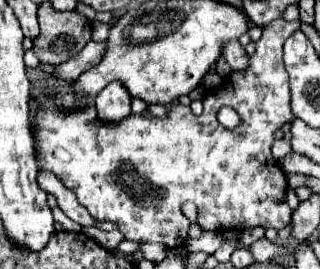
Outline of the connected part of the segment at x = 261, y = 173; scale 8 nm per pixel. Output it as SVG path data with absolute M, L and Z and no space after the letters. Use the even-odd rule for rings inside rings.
M284 18L264 26L262 36L256 42L256 52L250 56L248 70L232 72L220 88L210 90L204 98L204 112L200 116L194 116L190 106L178 104L168 112L166 118L156 118L146 110L142 114L130 114L122 126L102 126L94 114L94 106L64 114L62 110L56 110L52 96L44 96L42 118L38 118L38 130L34 134L38 144L38 166L42 170L54 172L60 182L76 194L78 202L92 214L94 220L114 222L126 240L158 242L170 250L184 246L188 240L190 220L182 214L180 208L186 200L198 206L196 224L204 232L242 232L254 226L282 230L290 224L292 214L288 204L282 200L288 182L270 148L274 142L274 132L286 122L294 120L290 110L290 84L282 60L282 46L286 38L300 30L300 26L302 24L298 20L286 22ZM222 106L232 106L240 114L242 124L236 130L228 130L218 122L216 114Z

